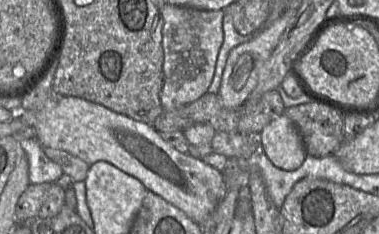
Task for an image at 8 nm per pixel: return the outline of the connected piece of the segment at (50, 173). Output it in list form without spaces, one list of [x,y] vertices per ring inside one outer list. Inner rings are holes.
[[[35,138],[19,140],[19,143],[28,158],[30,183],[56,183],[64,172],[46,156],[43,146]]]

